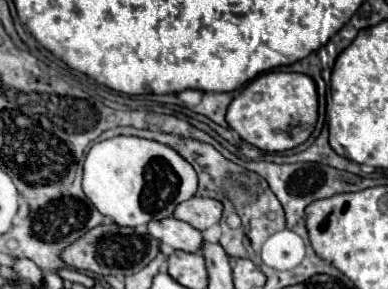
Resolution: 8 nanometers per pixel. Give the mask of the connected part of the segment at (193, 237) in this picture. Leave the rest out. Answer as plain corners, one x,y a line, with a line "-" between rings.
175,218
149,222
149,234
157,238
161,244
171,246
173,250
197,252
203,246
203,234
193,226
189,226
187,222

